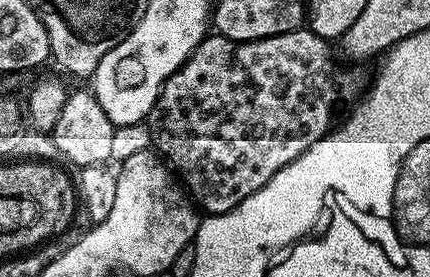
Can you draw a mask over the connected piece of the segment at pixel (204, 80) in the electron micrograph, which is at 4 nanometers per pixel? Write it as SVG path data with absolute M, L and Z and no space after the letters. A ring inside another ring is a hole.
M309 29L289 31L267 39L253 39L251 43L236 43L233 39L225 39L223 35L210 33L191 53L186 64L166 79L165 85L162 86L162 92L159 93L148 116L150 141L153 150L172 168L175 176L180 180L181 186L188 192L189 198L206 215L228 213L236 205L240 205L240 201L244 201L252 193L256 193L264 185L268 185L268 181L272 181L274 174L280 169L284 169L284 165L296 161L296 157L303 155L313 143L330 134L332 124L330 124L329 109L326 107L306 107L306 95L310 99L322 99L334 86L350 87L354 83L353 77L348 72L330 71L330 47L331 44L327 40L321 39L316 32Z

